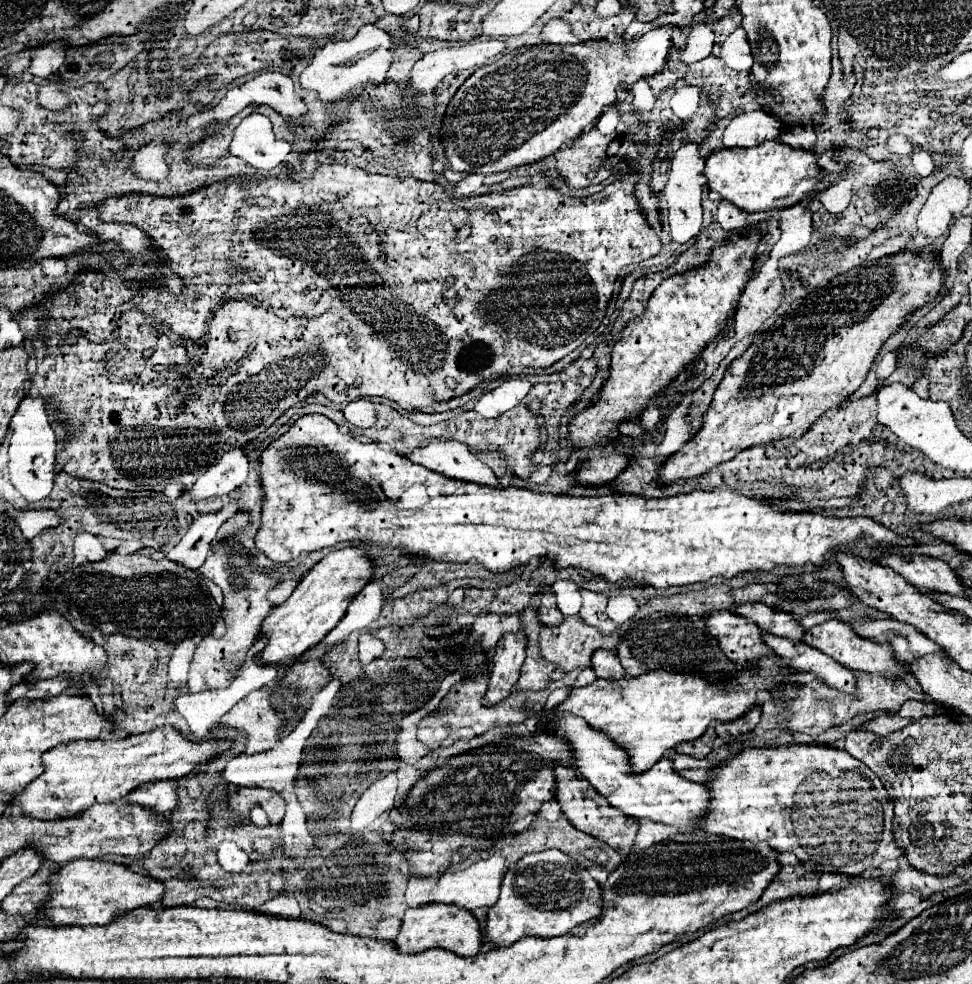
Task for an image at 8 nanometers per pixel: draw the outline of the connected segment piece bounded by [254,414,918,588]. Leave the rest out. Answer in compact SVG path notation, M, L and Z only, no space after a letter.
M306 414L302 418L298 418L290 430L286 434L282 434L280 438L272 440L268 448L264 448L260 452L260 462L258 462L258 474L260 474L260 484L262 484L262 522L260 522L260 530L256 532L256 548L266 554L272 562L284 564L290 562L298 556L322 550L326 546L336 546L338 542L350 542L350 544L368 544L368 546L380 546L380 548L398 548L400 552L412 556L412 558L420 558L420 560L430 560L430 562L444 562L444 564L482 564L484 568L488 568L490 572L508 572L520 564L524 564L530 558L552 558L554 560L554 568L582 568L592 572L594 576L604 578L610 584L620 584L620 586L634 586L634 584L650 584L654 588L670 588L670 586L688 586L688 584L696 584L696 582L706 582L712 576L724 576L724 578L732 578L738 576L742 572L772 572L778 566L804 566L804 564L812 564L812 566L824 566L826 564L826 556L830 550L834 550L836 546L846 546L850 542L858 542L862 538L872 538L878 540L892 548L906 548L906 546L918 546L918 542L914 538L906 538L896 534L894 530L886 528L884 524L874 522L872 518L864 518L864 516L856 516L856 518L834 518L834 516L822 516L816 512L796 512L796 510L786 510L776 502L776 498L766 498L766 496L758 496L758 494L744 494L738 486L718 486L714 490L694 490L690 494L676 494L676 496L668 496L668 498L644 498L644 496L566 496L566 494L544 494L544 492L532 492L526 488L490 488L490 486L482 486L482 484L474 484L474 482L466 482L466 480L456 480L456 478L446 478L442 474L436 474L420 464L410 462L408 458L392 452L392 450L384 450L380 444L376 442L360 442L356 440L350 432L342 432L330 418L322 416L322 414Z

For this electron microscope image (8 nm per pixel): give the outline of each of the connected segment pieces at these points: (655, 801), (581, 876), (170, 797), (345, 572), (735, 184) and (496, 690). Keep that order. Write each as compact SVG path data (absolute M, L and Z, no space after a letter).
M546 714L540 720L548 730L564 736L570 742L580 774L596 788L598 794L608 800L610 806L624 812L624 816L646 818L684 832L700 832L700 824L704 822L704 816L708 816L708 788L704 784L684 780L672 768L670 758L660 758L658 764L650 770L632 774L632 768L628 766L628 754L602 732L592 730L582 718L576 718L572 714Z
M560 850L526 854L502 878L500 898L486 916L486 938L496 946L510 946L524 936L562 936L574 926L600 916L600 906L602 892L598 882L572 858Z
M164 780L164 782L144 784L144 788L136 788L136 792L128 794L128 802L140 804L142 808L156 812L158 816L164 816L176 808L178 802L176 782Z
M362 548L332 550L326 558L310 568L292 596L266 616L266 620L262 622L262 632L258 636L258 640L264 640L266 646L256 656L266 664L280 664L288 658L300 658L344 618L350 600L368 584L370 576L370 556Z
M782 142L758 144L756 148L716 150L706 158L704 176L708 178L708 188L712 192L718 192L724 200L732 202L744 212L788 208L830 186L830 182L818 180L816 154L800 148L790 148Z
M522 632L518 634L506 634L498 640L496 644L496 654L492 658L492 674L490 674L490 684L486 692L486 704L494 706L502 700L506 700L518 678L520 678L520 666L526 658L526 636Z

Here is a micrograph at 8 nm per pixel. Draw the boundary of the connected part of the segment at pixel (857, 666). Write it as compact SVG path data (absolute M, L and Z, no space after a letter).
M830 620L830 622L818 624L818 626L810 628L802 640L804 640L806 644L810 644L812 648L824 652L826 656L834 658L838 664L854 670L854 672L860 670L860 672L868 672L868 674L882 674L882 676L886 676L886 678L892 680L892 682L912 678L910 668L908 668L904 662L896 662L894 652L892 652L892 644L888 644L888 642L882 642L882 644L880 644L880 642L876 642L876 640L862 638L862 636L858 636L856 630L854 630L850 624L846 624L846 622Z

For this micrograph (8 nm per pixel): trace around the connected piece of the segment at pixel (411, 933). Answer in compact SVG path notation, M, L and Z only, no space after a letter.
M426 904L408 908L400 932L394 940L394 948L402 954L418 954L428 948L444 948L460 956L476 956L480 948L480 926L468 910L456 908L452 904Z

